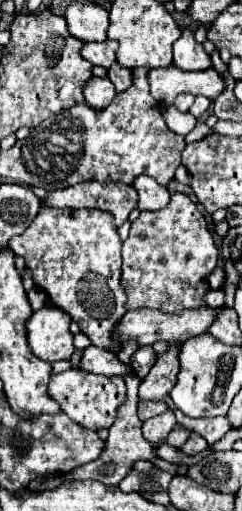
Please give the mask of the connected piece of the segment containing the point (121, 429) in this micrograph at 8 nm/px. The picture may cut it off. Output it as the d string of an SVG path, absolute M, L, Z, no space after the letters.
M125 374L123 380L127 384L127 402L119 410L117 422L109 428L109 438L107 440L113 440L113 444L105 444L105 450L101 452L101 456L97 460L89 462L85 466L79 466L79 468L75 468L69 474L63 474L63 480L83 480L83 478L89 478L89 480L99 480L99 482L103 482L107 486L113 486L113 484L119 484L123 480L125 472L131 470L133 462L137 462L137 460L153 460L155 458L153 448L147 444L147 440L141 434L141 420L137 418L139 378L135 378L133 374Z

